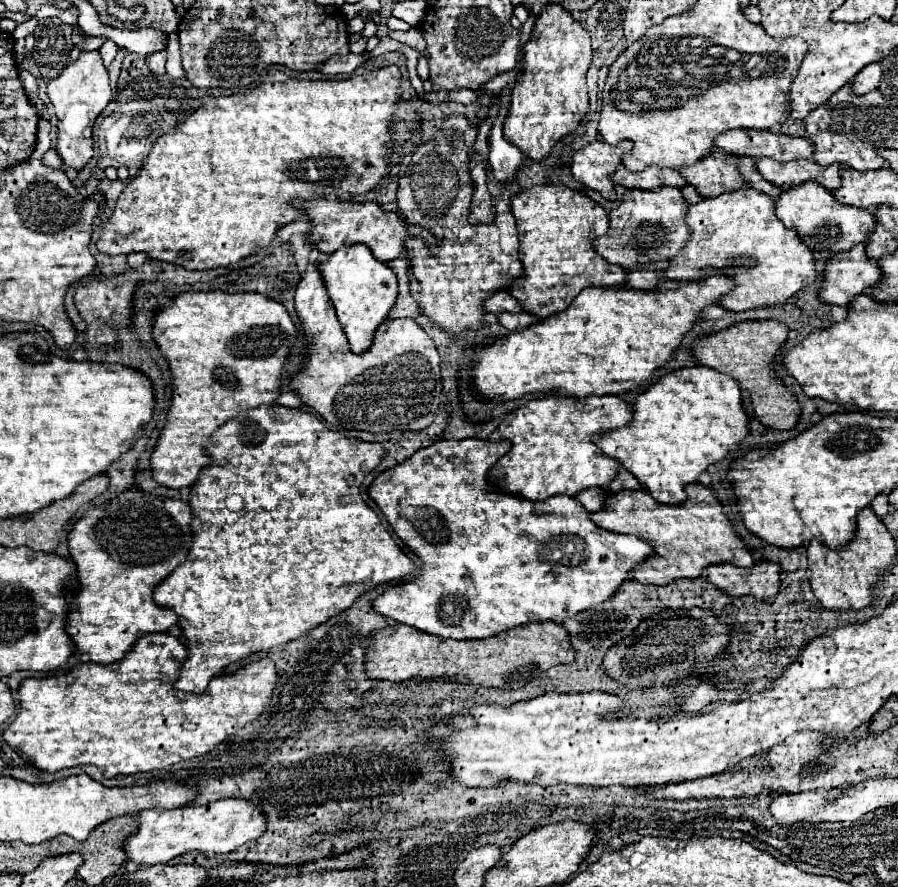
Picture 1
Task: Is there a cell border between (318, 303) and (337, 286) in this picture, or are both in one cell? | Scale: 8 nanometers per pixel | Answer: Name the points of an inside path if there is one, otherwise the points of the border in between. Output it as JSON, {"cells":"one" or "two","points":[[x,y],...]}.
{"cells":"two","points":[[318,264],[318,270],[322,275],[330,302],[332,302],[338,322],[348,339],[350,348]]}

